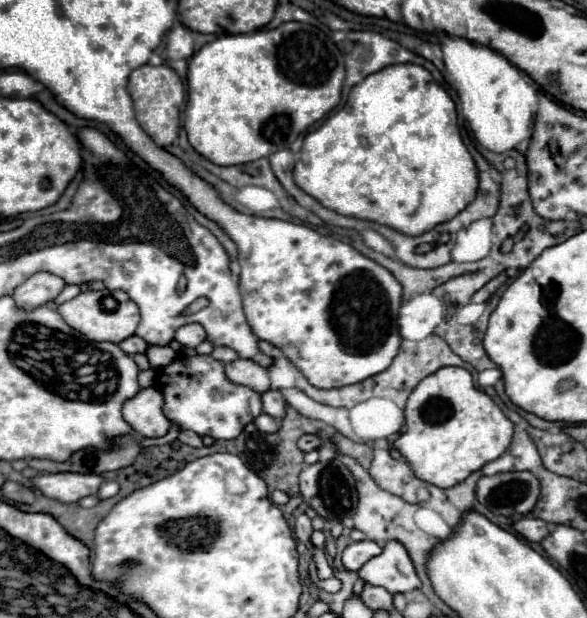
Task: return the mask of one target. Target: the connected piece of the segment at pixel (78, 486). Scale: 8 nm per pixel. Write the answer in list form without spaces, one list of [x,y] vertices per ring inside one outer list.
[[[72,472],[54,473],[54,475],[44,473],[44,475],[38,475],[32,479],[36,489],[40,489],[46,497],[58,499],[62,503],[74,503],[86,495],[98,493],[98,489],[104,481],[106,479],[102,475],[95,473]]]

